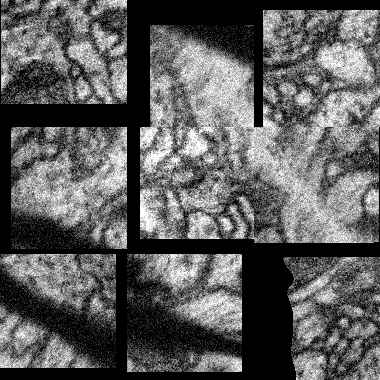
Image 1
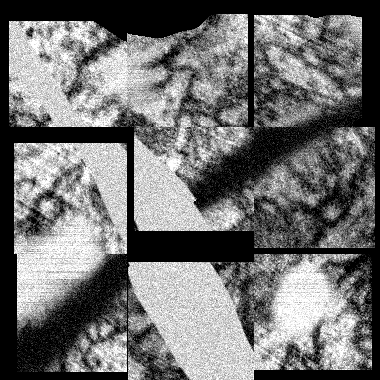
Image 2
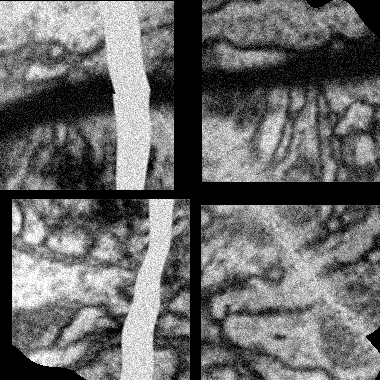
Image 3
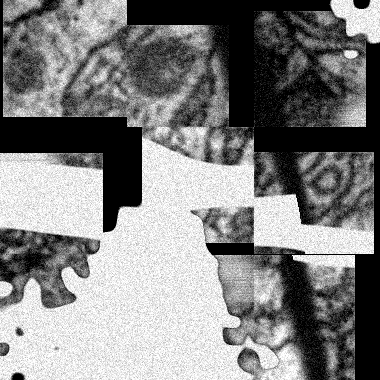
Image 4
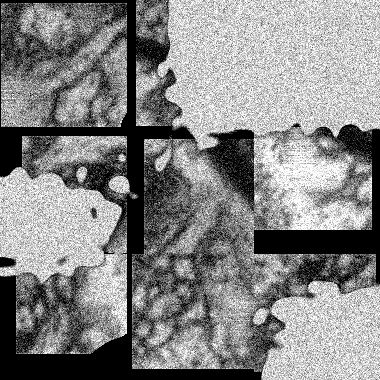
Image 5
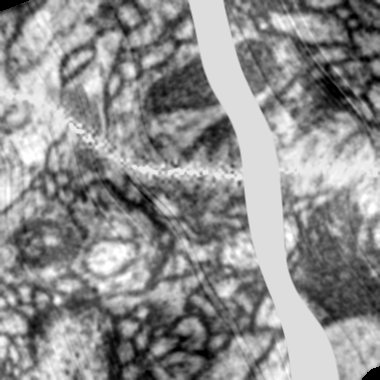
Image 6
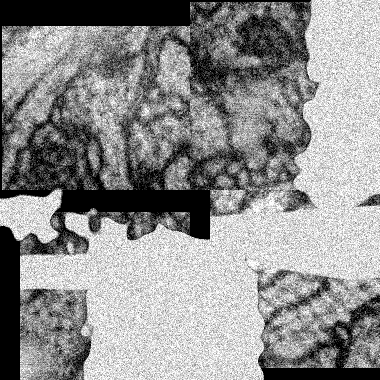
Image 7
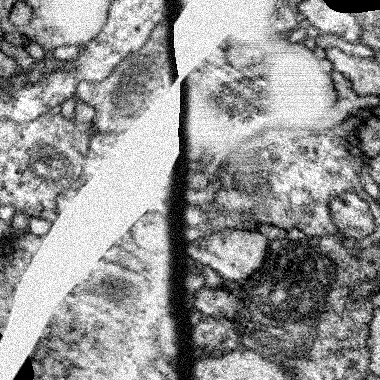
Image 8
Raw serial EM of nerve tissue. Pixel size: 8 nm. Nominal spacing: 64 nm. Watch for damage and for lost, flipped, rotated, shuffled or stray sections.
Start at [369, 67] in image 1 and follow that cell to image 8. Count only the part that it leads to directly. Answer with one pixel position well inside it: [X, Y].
[333, 21]

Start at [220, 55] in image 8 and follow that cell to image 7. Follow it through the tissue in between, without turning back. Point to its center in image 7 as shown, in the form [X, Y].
[186, 32]

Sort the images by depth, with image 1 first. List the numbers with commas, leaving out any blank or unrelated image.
1, 5, 3, 7, 4, 2, 6, 8

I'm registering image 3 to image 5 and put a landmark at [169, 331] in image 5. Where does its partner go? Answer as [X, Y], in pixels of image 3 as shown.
[354, 111]

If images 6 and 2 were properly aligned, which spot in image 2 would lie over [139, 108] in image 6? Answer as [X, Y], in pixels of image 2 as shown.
[239, 127]

